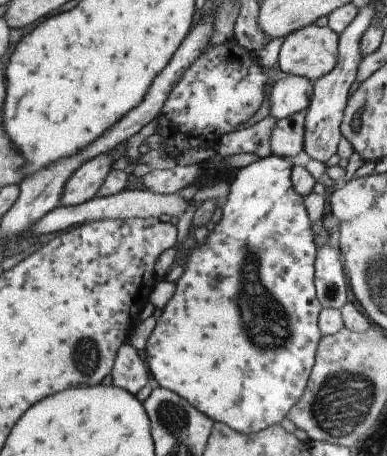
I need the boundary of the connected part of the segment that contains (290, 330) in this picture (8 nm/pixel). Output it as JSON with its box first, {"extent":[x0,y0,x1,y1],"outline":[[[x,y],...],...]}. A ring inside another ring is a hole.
{"extent":[144,153,322,435],"outline":[[[272,153],[237,169],[233,180],[228,182],[229,192],[221,206],[220,221],[214,224],[210,233],[207,233],[204,243],[198,244],[198,247],[194,247],[188,253],[182,275],[174,282],[174,293],[161,309],[160,317],[155,319],[155,325],[144,347],[148,371],[159,387],[173,391],[213,422],[223,423],[230,429],[234,429],[236,433],[246,435],[258,433],[264,428],[279,424],[288,413],[290,406],[302,397],[310,367],[314,363],[316,346],[322,336],[317,326],[317,315],[322,307],[316,299],[313,284],[314,255],[316,255],[317,247],[312,236],[310,218],[302,205],[303,197],[292,189],[292,183],[290,183],[291,169],[292,166],[285,156]]]}

